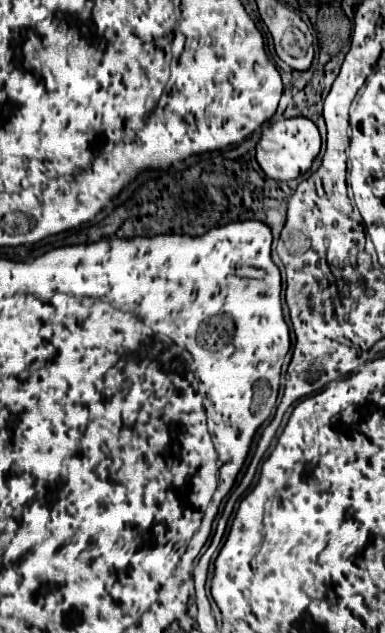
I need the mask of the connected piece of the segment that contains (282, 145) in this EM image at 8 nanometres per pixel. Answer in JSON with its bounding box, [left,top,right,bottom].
[257,118,321,180]

